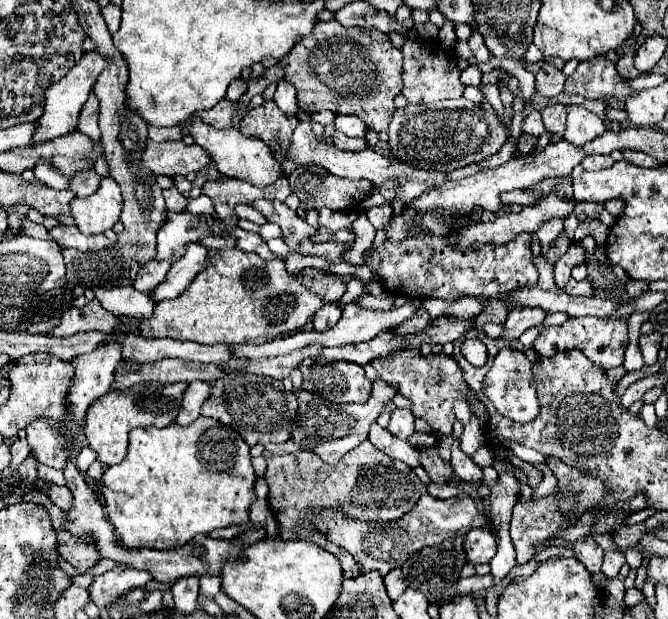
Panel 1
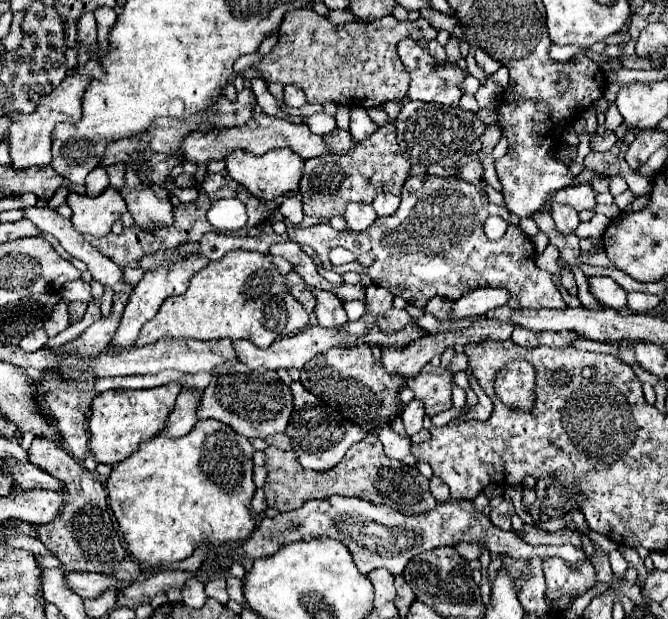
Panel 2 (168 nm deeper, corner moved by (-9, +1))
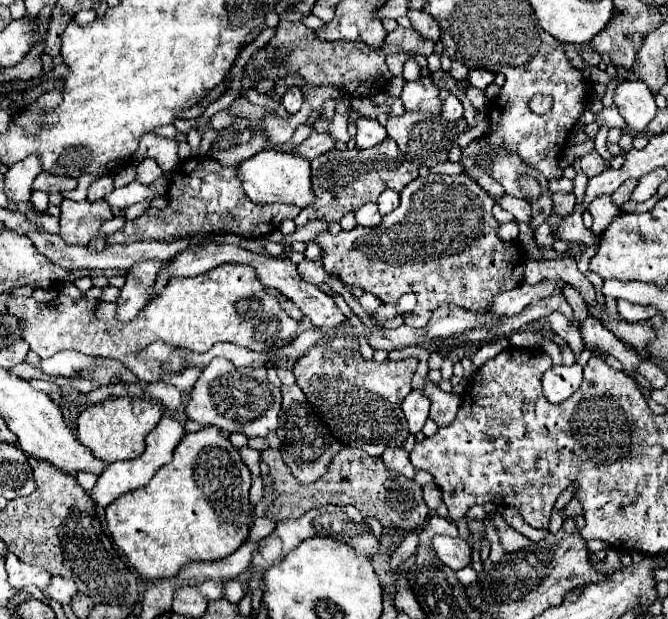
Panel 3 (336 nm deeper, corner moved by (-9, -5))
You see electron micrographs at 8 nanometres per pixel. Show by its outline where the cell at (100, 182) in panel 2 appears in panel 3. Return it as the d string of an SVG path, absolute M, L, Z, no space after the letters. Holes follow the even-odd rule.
M100 176L98 180L94 180L94 182L90 184L90 188L88 188L88 200L90 200L90 202L100 200L100 198L104 198L106 194L110 194L112 190L114 190L112 178L110 178L110 176Z

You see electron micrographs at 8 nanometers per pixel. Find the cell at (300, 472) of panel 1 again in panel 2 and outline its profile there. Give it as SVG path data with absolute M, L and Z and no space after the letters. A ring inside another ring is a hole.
M366 436L364 440L352 444L344 460L340 460L340 464L328 472L304 470L296 460L296 452L292 450L284 452L274 446L266 446L264 454L266 454L266 470L268 470L264 496L268 508L276 508L278 512L288 512L300 508L300 504L312 498L328 498L334 494L356 496L374 504L386 504L408 516L426 514L438 504L428 490L428 480L416 470L416 466L406 466L384 456L382 444L376 436Z

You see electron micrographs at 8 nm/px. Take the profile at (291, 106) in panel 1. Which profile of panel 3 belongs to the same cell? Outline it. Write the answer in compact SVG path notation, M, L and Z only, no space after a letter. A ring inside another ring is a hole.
M288 88L288 92L282 98L282 106L288 110L288 114L296 114L302 104L302 90L300 88Z

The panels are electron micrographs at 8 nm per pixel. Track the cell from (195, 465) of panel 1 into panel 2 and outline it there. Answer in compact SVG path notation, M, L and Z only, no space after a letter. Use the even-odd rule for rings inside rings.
M198 420L182 438L154 436L144 442L134 456L120 462L108 482L108 506L118 520L128 550L146 566L162 566L180 562L200 546L220 546L228 542L244 542L256 528L256 516L250 508L256 484L252 482L252 444L230 426L216 420Z

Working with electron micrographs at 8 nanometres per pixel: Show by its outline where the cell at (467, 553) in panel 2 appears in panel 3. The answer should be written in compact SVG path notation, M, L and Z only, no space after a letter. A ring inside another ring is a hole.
M436 536L432 540L434 550L438 552L438 558L450 566L452 570L466 568L472 560L472 550L466 540L462 538L450 538L450 536Z

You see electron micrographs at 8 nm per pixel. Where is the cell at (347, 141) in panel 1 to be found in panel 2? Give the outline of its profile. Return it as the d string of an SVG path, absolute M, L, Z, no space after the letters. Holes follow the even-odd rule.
M334 130L334 132L326 134L324 144L328 144L330 150L334 148L334 152L338 152L338 154L344 154L344 152L354 148L354 142L346 130Z

